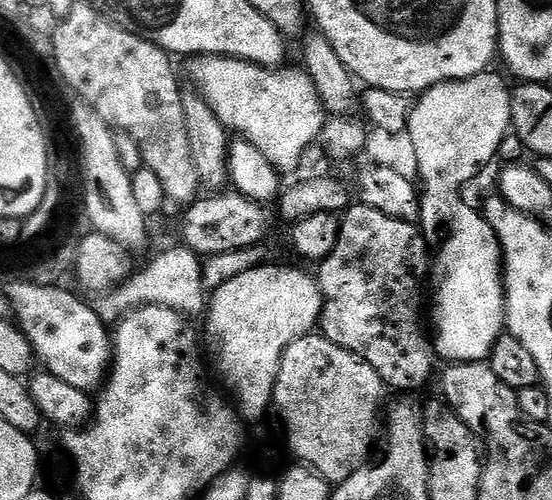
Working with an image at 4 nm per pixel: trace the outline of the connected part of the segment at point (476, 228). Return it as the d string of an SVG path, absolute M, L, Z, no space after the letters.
M485 71L480 74L472 76L472 78L450 80L446 83L438 83L429 90L423 92L419 96L420 101L415 102L411 108L411 112L407 118L407 132L412 137L412 142L416 148L418 163L419 163L419 180L420 192L419 199L421 201L421 213L419 215L419 228L422 235L425 237L427 244L434 245L434 243L443 243L440 251L432 259L431 276L436 281L436 291L434 293L434 307L432 309L432 317L434 319L434 335L432 334L432 343L435 354L446 363L474 363L483 362L490 356L490 351L494 348L495 341L504 333L506 327L506 291L503 283L503 253L500 248L495 231L485 219L485 216L477 211L459 194L462 187L474 180L484 169L484 167L495 157L498 149L501 147L506 133L512 127L511 121L511 88L507 86L505 81L493 71Z

